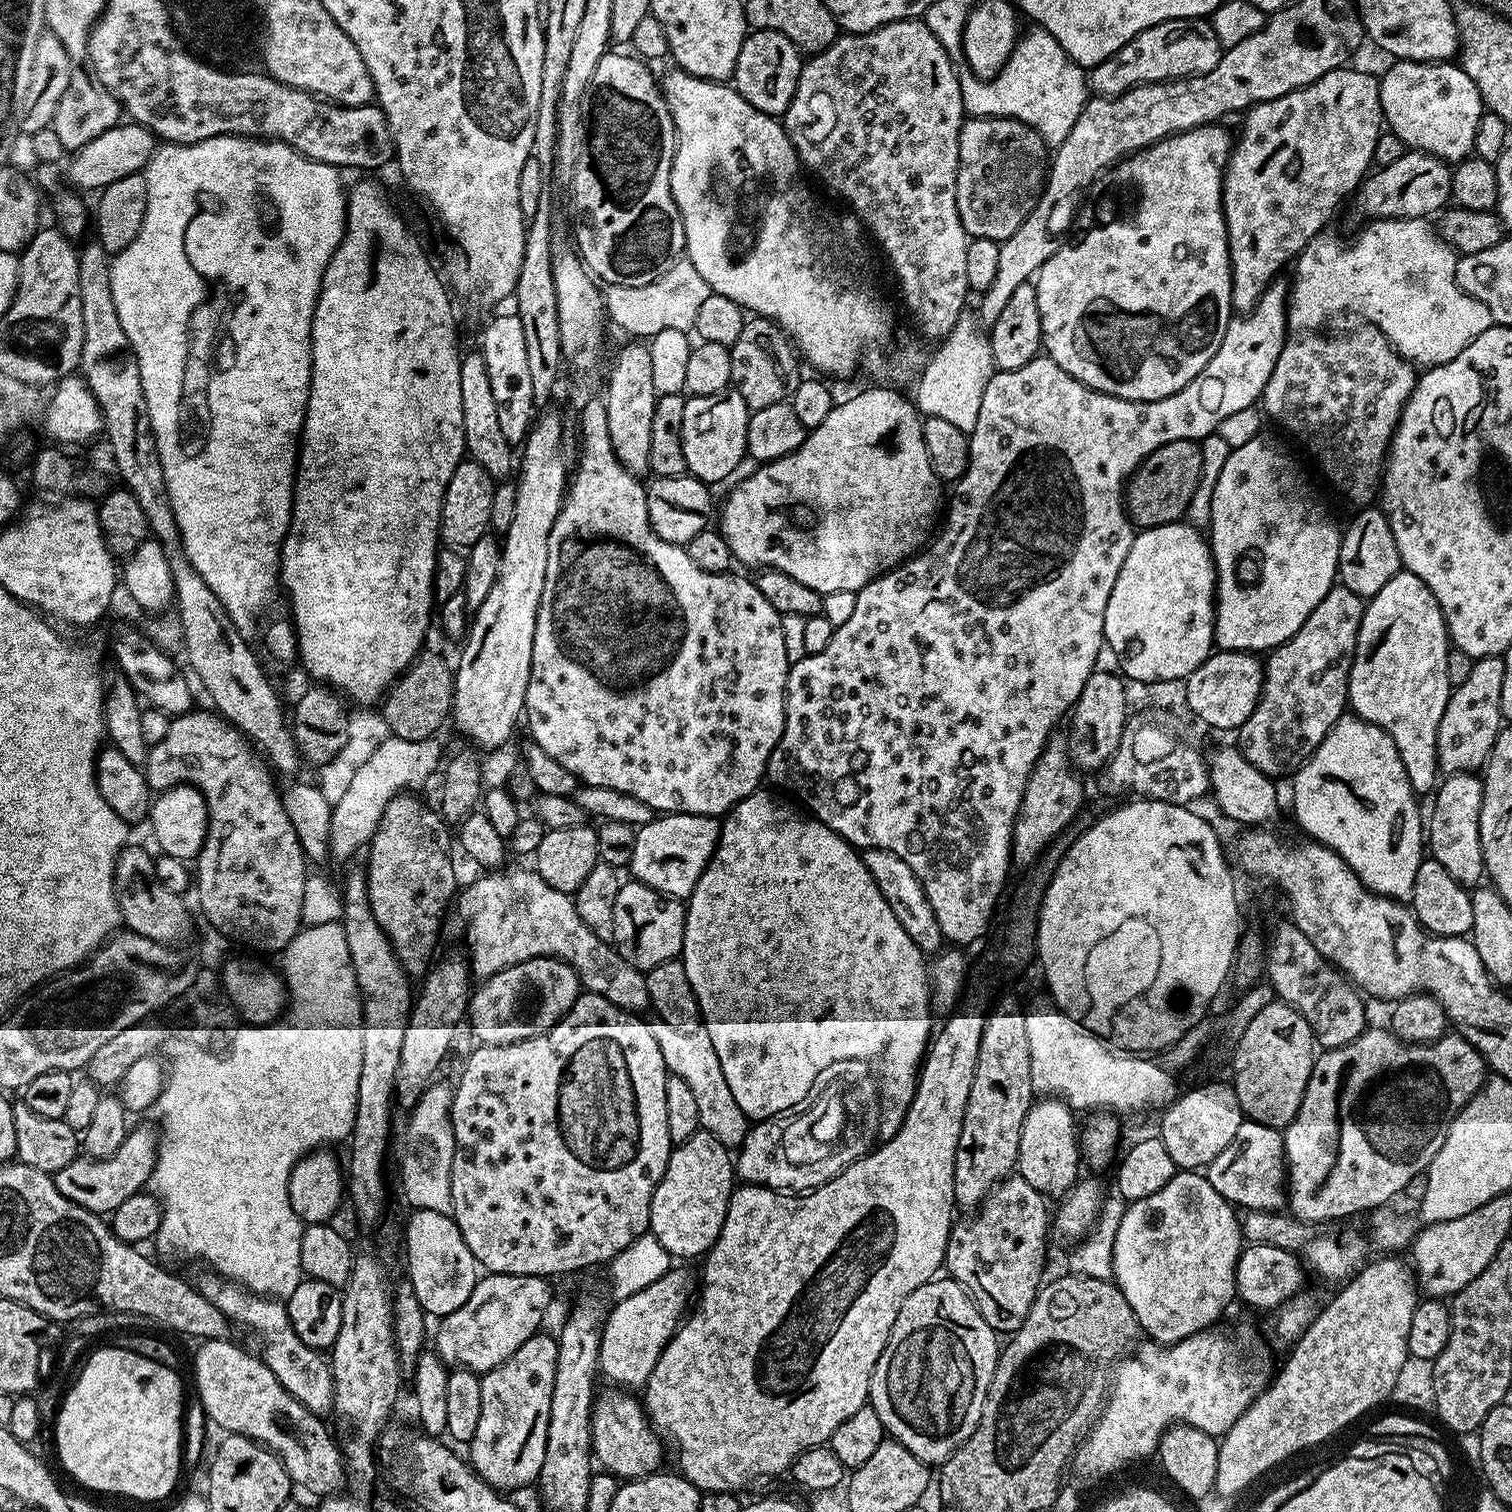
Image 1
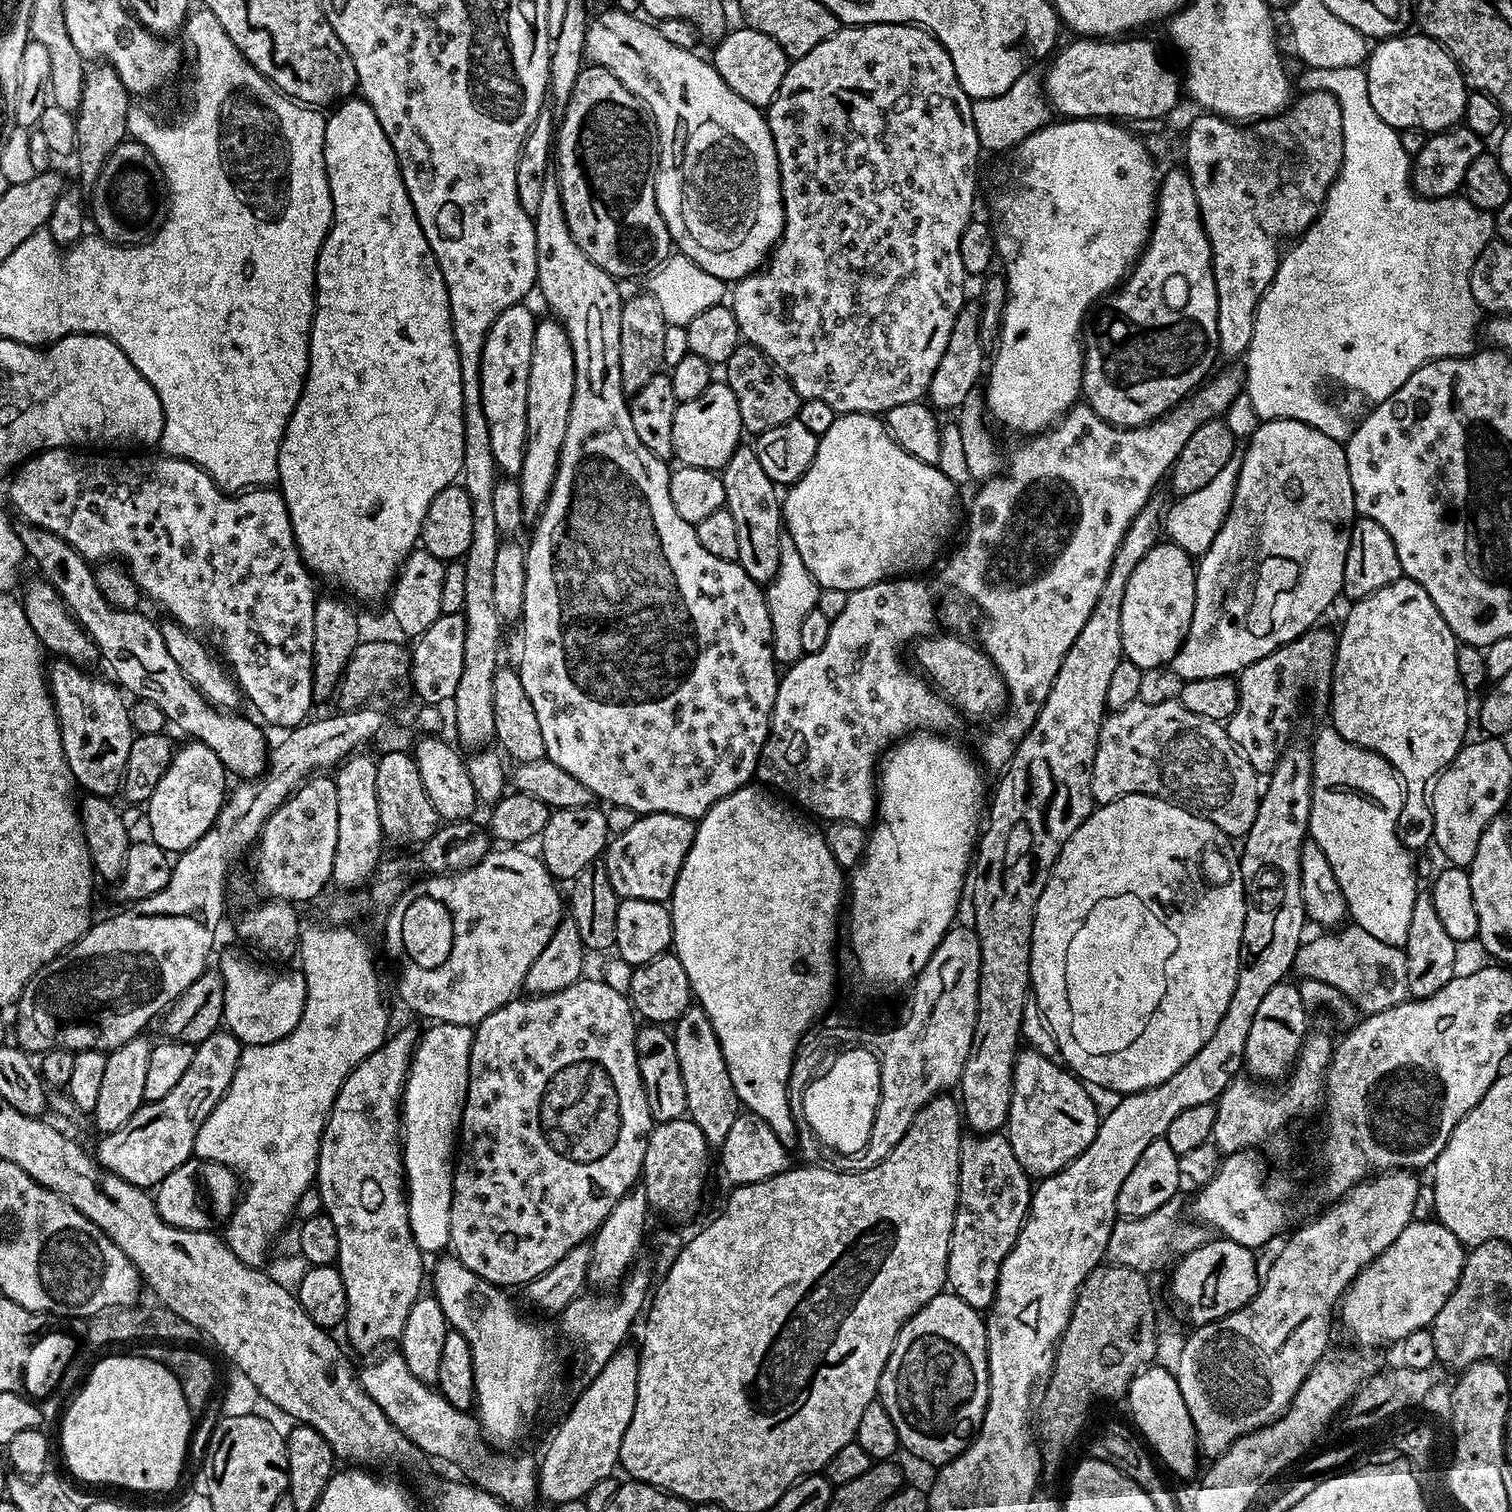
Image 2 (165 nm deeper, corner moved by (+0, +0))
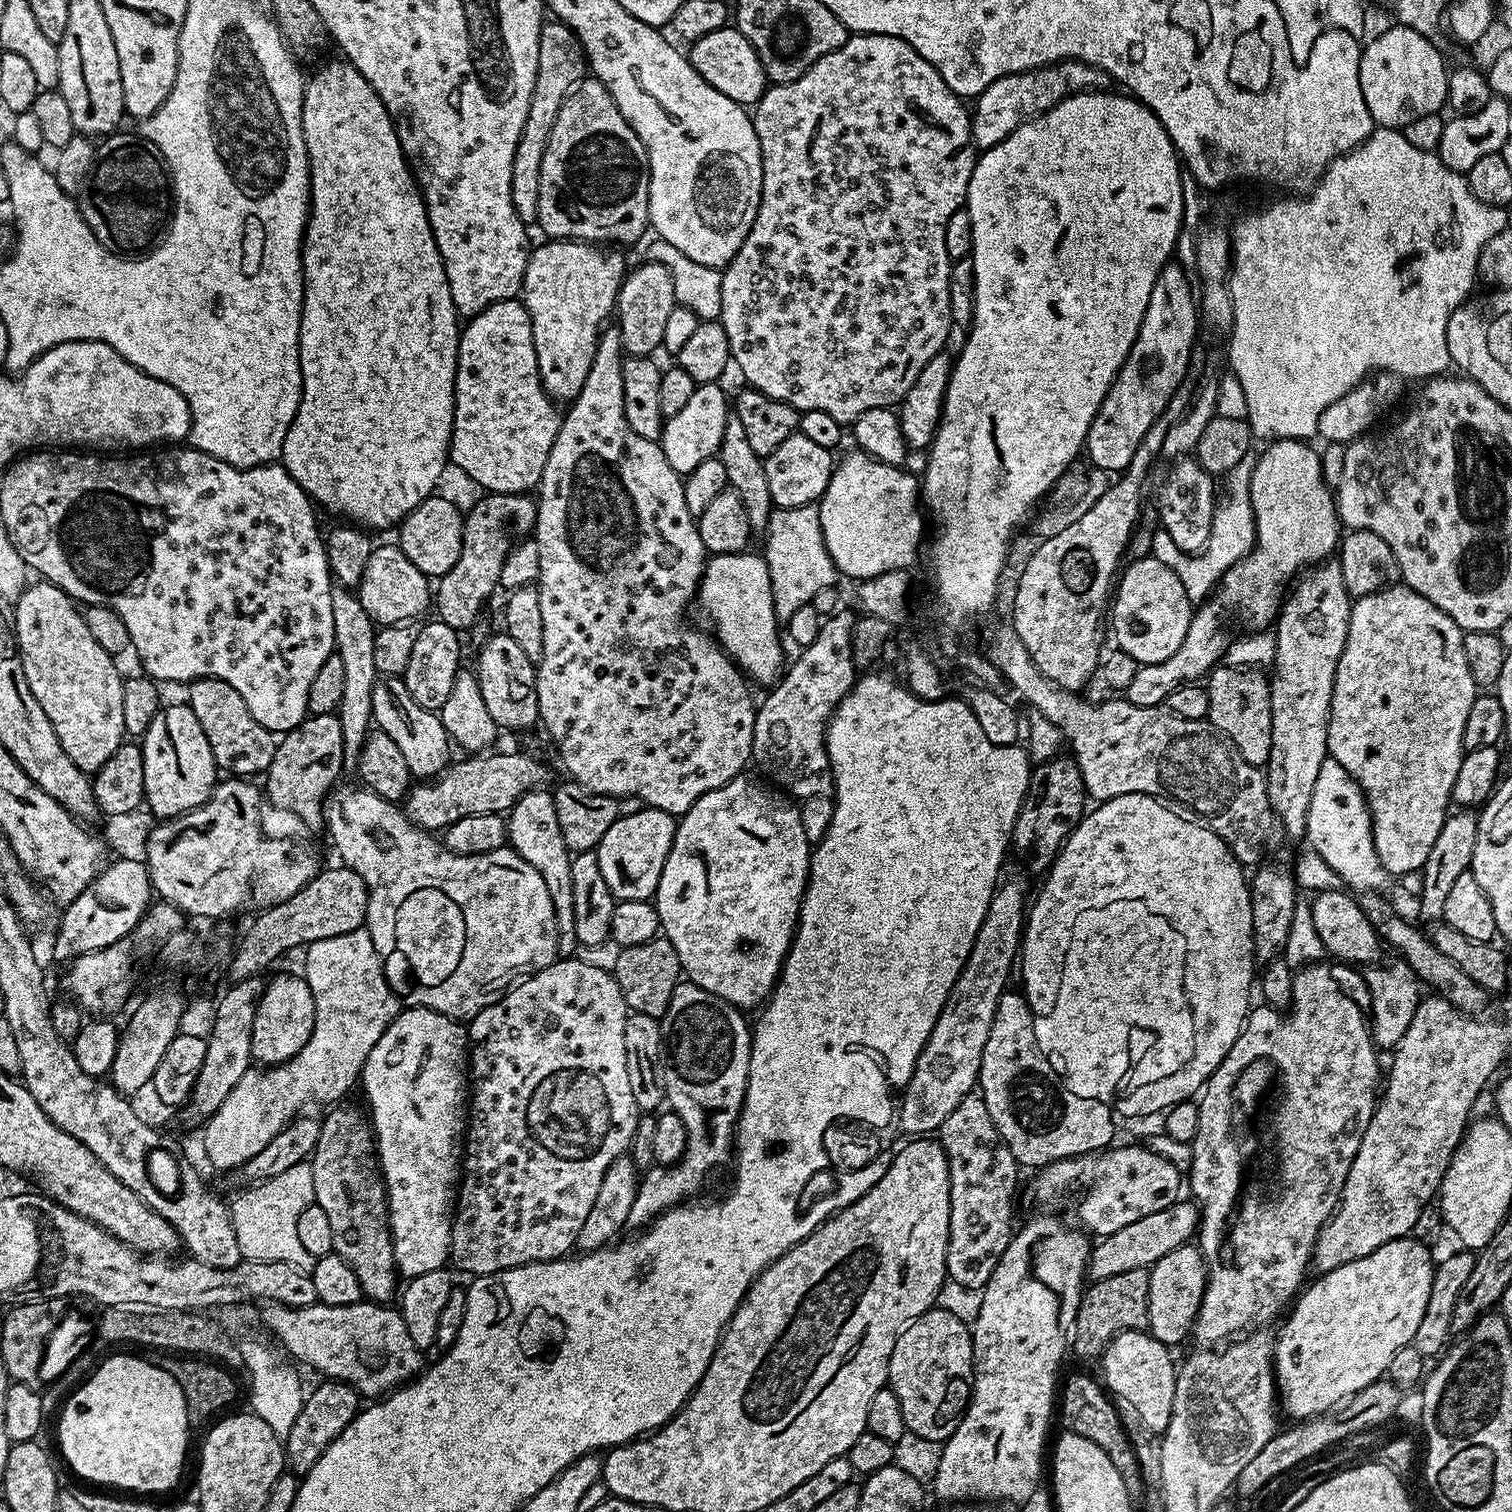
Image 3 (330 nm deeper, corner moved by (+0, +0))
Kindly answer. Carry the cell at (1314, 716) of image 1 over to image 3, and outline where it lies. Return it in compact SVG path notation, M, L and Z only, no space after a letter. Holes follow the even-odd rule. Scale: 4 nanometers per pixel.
M1217 666L1208 673L1206 687L1210 706L1206 717L1209 724L1218 729L1234 746L1238 746L1238 754L1246 758L1248 764L1263 769L1270 758L1270 742L1272 741L1272 711L1270 710L1270 690L1272 685L1267 675L1255 668L1237 668L1235 666Z

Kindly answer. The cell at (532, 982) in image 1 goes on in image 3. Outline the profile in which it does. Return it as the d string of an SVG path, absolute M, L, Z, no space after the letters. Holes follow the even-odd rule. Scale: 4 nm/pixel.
M537 790L522 794L518 802L507 813L508 844L523 860L530 862L538 874L542 874L542 882L546 882L546 890L550 890L550 902L554 902L554 918L558 926L558 953L568 958L576 951L576 935L574 934L574 878L570 878L573 853L569 852L566 842L562 842L562 828L558 826L558 810L554 810L554 795L548 790Z

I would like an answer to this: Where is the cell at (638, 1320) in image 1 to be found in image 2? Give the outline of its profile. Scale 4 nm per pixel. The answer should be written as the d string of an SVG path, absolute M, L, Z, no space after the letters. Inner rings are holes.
M620 1347L606 1366L594 1378L587 1381L584 1393L572 1404L572 1409L564 1416L564 1421L556 1428L556 1433L544 1448L544 1457L538 1460L538 1496L541 1501L549 1500L553 1506L574 1504L583 1501L584 1495L594 1490L597 1482L609 1479L612 1471L617 1471L622 1450L622 1437L630 1418L634 1418L634 1402L638 1398L638 1366L640 1353L635 1347Z

